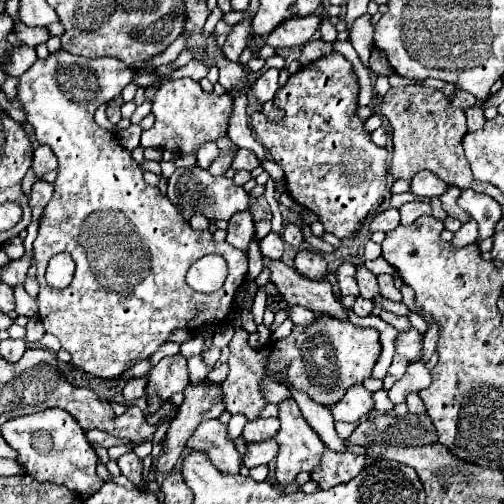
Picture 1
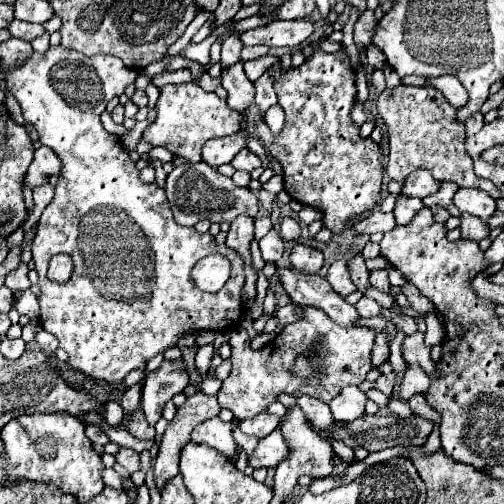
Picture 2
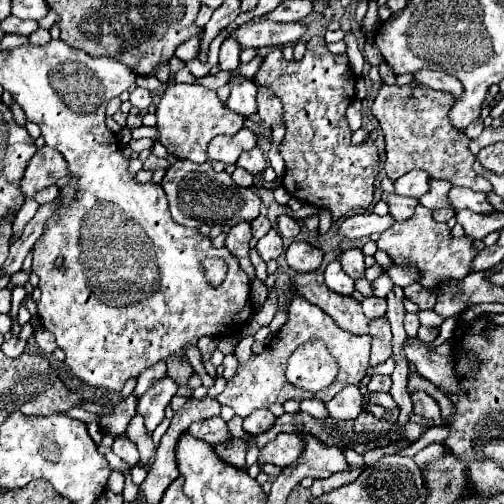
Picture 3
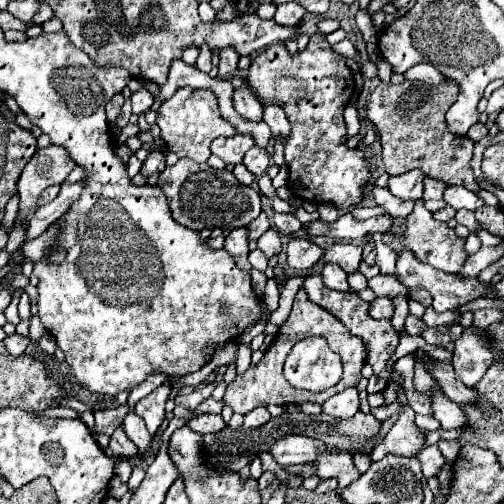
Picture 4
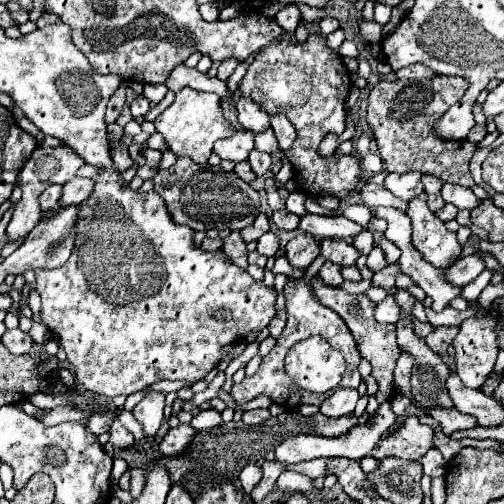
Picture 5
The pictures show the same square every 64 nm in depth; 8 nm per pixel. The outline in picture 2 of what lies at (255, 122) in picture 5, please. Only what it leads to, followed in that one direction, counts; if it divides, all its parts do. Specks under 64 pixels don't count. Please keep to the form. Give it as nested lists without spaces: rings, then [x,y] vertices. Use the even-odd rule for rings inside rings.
[[[242,62],[232,68],[226,68],[222,74],[222,84],[228,92],[228,106],[238,112],[246,112],[248,106],[254,102],[254,84],[246,78],[242,70]]]

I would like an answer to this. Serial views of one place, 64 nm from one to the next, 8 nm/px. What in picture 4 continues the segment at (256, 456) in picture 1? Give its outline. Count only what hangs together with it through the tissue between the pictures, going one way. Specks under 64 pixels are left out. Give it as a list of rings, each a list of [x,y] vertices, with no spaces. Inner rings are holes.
[[[294,434],[294,436],[284,436],[276,440],[276,444],[268,452],[274,456],[274,460],[280,466],[286,466],[286,464],[314,462],[318,458],[318,450],[338,450],[338,448],[328,446],[316,438]]]

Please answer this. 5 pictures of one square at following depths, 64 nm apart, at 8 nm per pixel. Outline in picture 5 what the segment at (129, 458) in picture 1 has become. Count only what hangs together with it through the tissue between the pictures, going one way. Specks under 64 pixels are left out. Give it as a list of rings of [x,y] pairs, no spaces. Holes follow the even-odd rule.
[[[118,418],[114,420],[114,424],[112,424],[112,428],[110,428],[110,442],[112,442],[112,446],[116,446],[116,448],[128,448],[128,446],[134,444],[134,436],[120,424]]]

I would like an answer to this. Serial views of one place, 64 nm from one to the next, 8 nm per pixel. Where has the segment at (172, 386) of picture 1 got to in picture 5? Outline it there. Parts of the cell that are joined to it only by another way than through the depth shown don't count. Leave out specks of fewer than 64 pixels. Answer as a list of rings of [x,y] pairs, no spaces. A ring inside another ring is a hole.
[[[148,392],[132,410],[134,418],[142,424],[146,436],[154,436],[164,420],[164,394]]]

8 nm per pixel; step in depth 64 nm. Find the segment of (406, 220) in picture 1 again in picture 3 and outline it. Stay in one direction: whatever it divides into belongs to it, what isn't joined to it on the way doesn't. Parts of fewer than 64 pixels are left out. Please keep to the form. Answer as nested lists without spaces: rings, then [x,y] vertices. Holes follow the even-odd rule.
[[[382,192],[380,198],[388,204],[394,220],[408,220],[412,216],[416,204],[418,204],[416,198],[402,198],[398,194],[388,194],[388,192]]]

